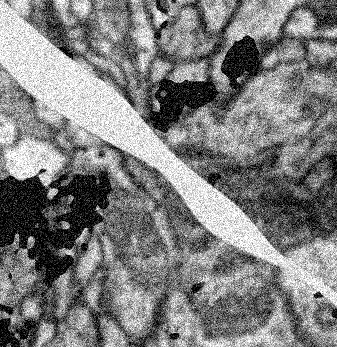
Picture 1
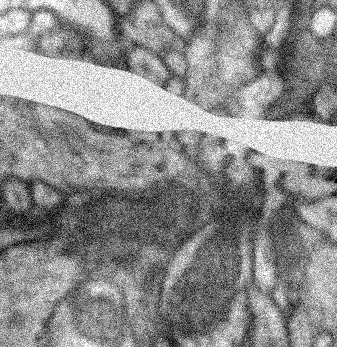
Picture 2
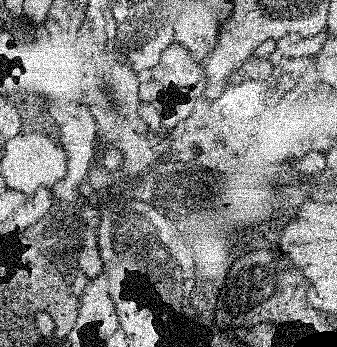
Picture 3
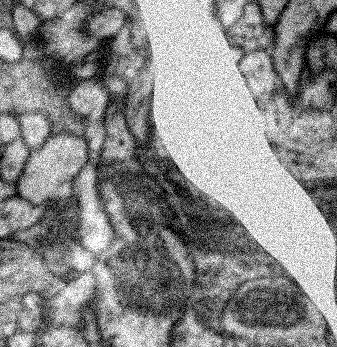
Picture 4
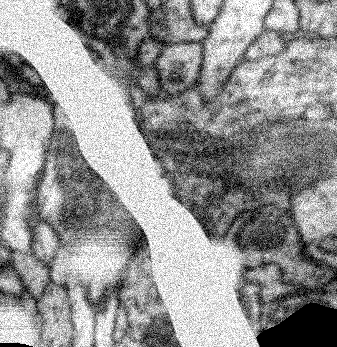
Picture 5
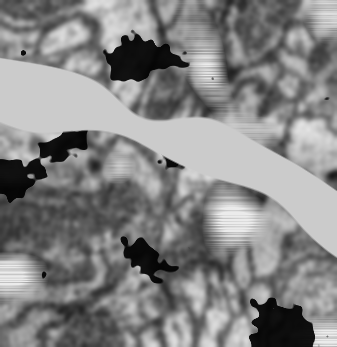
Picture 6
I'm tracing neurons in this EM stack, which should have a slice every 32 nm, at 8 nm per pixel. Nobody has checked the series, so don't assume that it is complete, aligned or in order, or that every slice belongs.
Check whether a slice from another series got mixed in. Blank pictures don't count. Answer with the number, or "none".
none

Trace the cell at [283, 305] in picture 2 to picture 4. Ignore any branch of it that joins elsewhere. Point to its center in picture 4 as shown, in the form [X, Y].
[82, 263]

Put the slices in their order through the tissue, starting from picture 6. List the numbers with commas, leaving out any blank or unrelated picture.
6, 5, 1, 4, 2, 3

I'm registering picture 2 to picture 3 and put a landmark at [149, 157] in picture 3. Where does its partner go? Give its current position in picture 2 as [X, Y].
[203, 163]

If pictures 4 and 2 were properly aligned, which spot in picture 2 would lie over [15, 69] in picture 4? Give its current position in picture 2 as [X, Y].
[320, 46]

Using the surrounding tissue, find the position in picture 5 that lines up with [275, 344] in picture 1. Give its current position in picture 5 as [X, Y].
[283, 262]

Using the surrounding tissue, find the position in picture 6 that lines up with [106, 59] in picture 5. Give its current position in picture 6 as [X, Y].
[234, 89]

